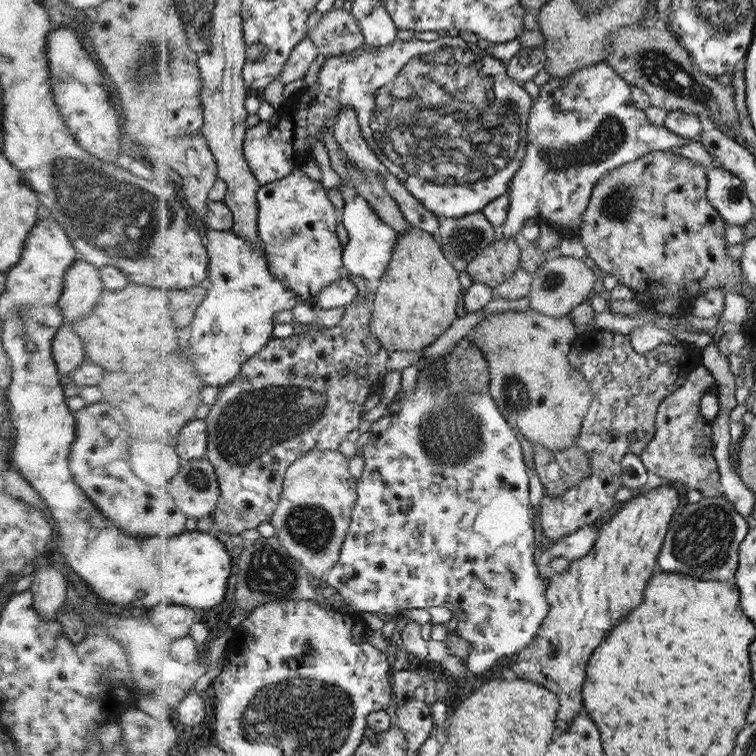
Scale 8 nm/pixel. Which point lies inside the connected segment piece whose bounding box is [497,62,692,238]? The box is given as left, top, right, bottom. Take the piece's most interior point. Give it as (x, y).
(580, 128)

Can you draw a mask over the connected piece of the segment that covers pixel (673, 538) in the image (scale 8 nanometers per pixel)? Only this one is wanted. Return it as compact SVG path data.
M724 497L702 498L696 504L683 504L673 518L658 558L660 570L682 572L702 580L726 582L737 574L738 544L748 535L744 516Z

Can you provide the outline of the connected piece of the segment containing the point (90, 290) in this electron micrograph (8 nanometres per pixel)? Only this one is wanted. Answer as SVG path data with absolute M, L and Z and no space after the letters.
M81 257L76 258L66 271L59 301L64 324L73 326L77 320L86 318L104 289L99 268Z

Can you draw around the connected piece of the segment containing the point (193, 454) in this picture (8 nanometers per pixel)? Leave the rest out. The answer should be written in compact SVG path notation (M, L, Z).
M196 419L184 427L177 445L185 461L204 459L209 452L209 424L207 419Z

